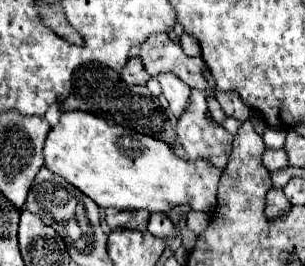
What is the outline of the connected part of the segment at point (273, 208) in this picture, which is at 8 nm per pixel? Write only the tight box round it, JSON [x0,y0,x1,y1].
[265,189,289,219]

